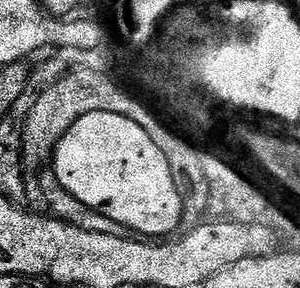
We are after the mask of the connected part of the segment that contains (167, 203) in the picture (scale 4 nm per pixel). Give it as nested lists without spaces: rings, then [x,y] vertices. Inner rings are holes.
[[[92,111],[91,115],[83,115],[83,119],[75,122],[57,144],[51,158],[51,171],[62,187],[75,195],[75,199],[79,199],[79,203],[87,203],[87,207],[91,207],[94,213],[115,219],[115,223],[133,229],[142,238],[165,239],[182,228],[185,205],[172,182],[167,159],[142,127],[122,115],[106,111]]]

